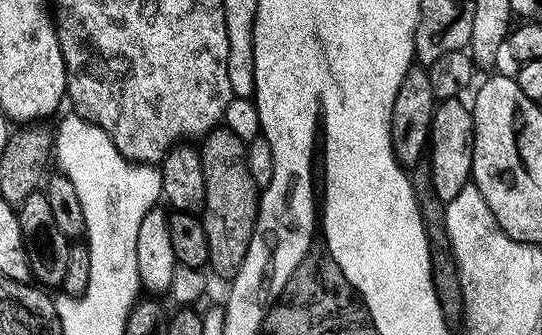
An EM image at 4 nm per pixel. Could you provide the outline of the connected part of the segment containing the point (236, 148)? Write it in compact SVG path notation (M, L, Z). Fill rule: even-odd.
M219 126L210 129L201 137L200 151L206 191L206 205L201 210L200 219L208 234L208 268L223 282L229 282L244 262L244 254L248 254L248 246L252 242L252 230L258 221L260 184L250 173L252 165L248 159L248 144L229 128Z

